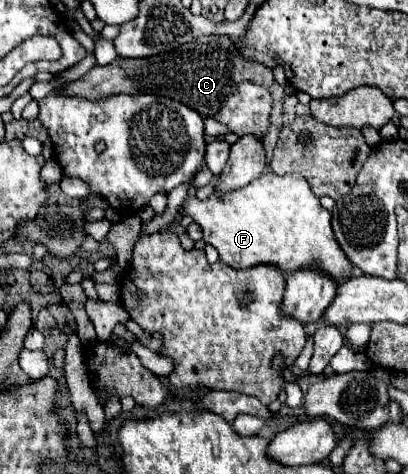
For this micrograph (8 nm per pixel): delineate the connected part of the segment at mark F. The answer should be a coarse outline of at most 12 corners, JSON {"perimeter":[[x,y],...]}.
{"perimeter":[[263,173],[183,215],[233,269],[353,263],[301,175]]}

